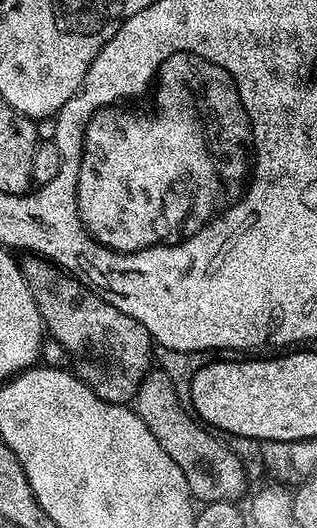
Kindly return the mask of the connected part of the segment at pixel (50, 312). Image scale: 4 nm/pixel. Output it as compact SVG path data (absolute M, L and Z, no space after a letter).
M27 258L27 261L22 261L21 269L39 307L46 333L66 348L72 357L84 356L87 360L96 360L99 363L92 370L91 376L86 377L88 386L102 400L108 400L114 404L130 405L134 401L144 377L153 368L153 341L145 330L145 326L141 326L136 320L129 318L129 314L121 314L121 310L117 310L117 306L105 302L90 288L80 284L70 275L64 274L56 265L46 259Z

